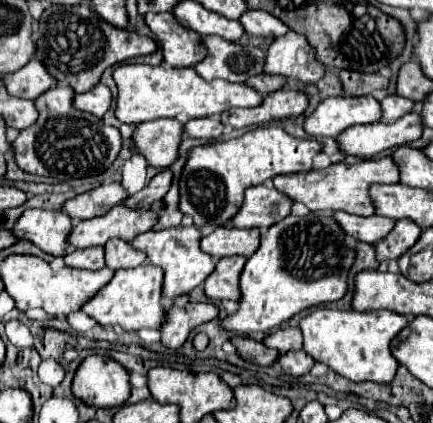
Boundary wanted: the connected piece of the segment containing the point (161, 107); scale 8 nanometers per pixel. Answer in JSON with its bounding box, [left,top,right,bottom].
[113,65,263,123]

